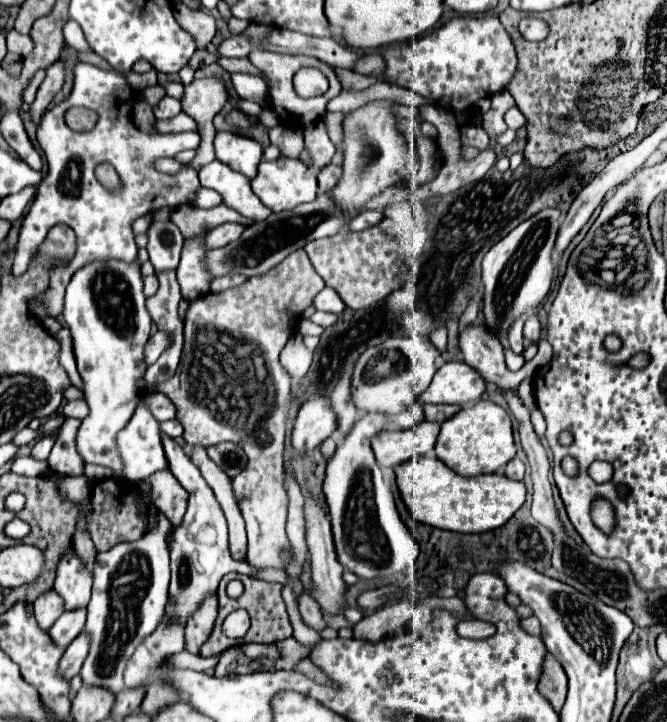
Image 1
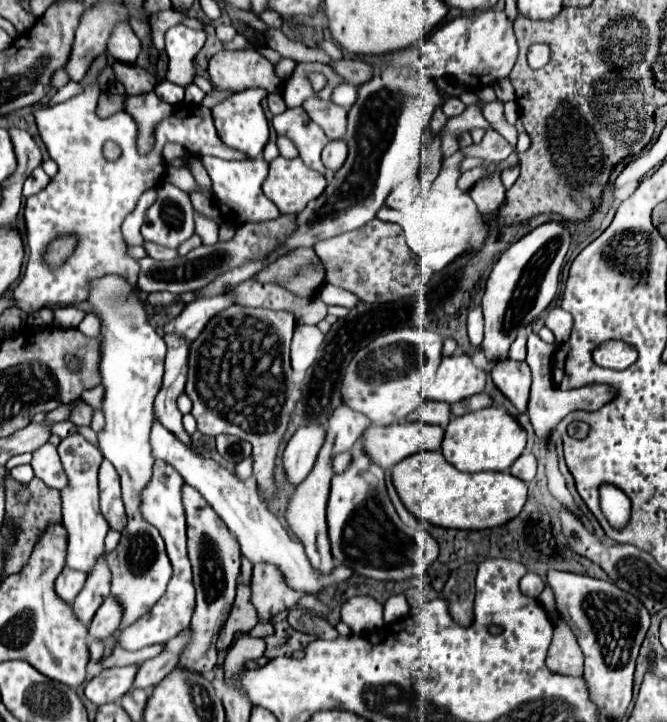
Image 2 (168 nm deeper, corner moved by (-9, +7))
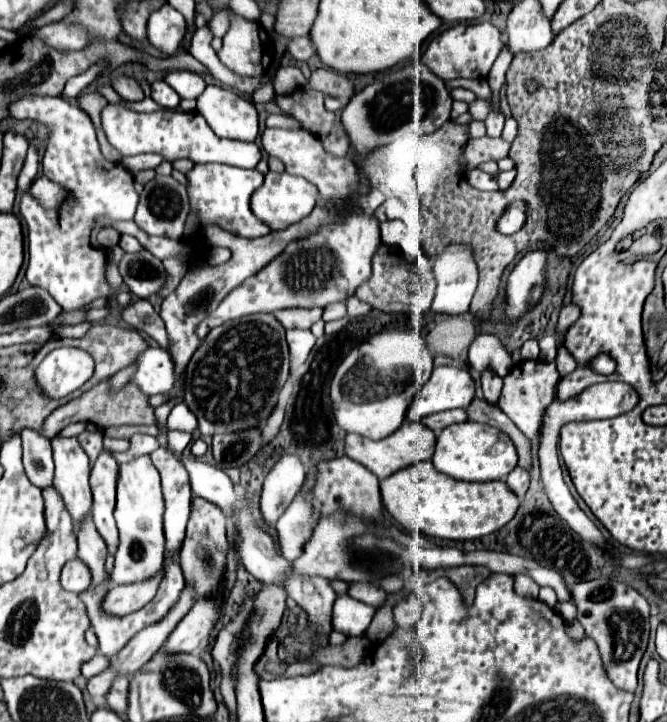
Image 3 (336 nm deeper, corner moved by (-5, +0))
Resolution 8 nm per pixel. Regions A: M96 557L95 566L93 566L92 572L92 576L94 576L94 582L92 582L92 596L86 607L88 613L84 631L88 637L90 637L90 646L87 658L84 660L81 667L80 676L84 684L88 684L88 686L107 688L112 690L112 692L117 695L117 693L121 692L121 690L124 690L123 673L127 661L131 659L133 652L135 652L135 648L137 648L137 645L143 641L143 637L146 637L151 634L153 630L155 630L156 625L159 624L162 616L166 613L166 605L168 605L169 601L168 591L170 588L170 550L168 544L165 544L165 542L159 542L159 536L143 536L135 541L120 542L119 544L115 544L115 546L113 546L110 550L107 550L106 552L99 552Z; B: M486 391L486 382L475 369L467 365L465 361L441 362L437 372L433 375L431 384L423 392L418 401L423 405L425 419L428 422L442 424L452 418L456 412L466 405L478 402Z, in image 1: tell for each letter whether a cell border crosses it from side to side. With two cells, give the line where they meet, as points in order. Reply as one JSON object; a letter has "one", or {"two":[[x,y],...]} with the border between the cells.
{"A":"one","B":{"two":[[423,405],[426,403],[458,404],[461,407]]}}

